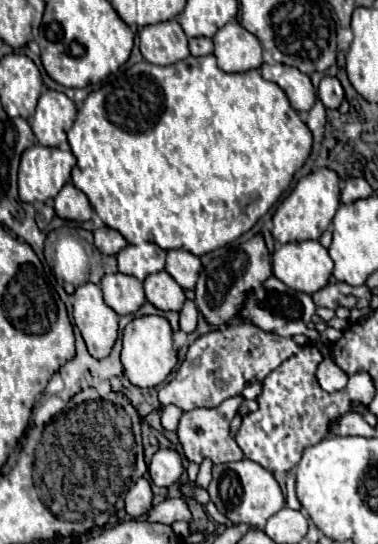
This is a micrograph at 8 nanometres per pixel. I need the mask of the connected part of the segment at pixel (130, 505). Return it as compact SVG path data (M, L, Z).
M140 478L132 484L132 488L126 494L126 512L132 518L144 516L152 508L152 490L150 482L146 478Z

